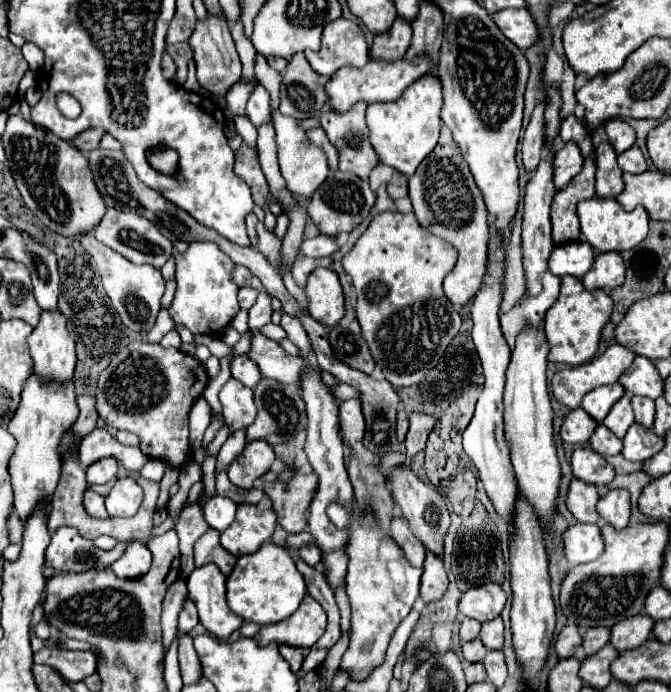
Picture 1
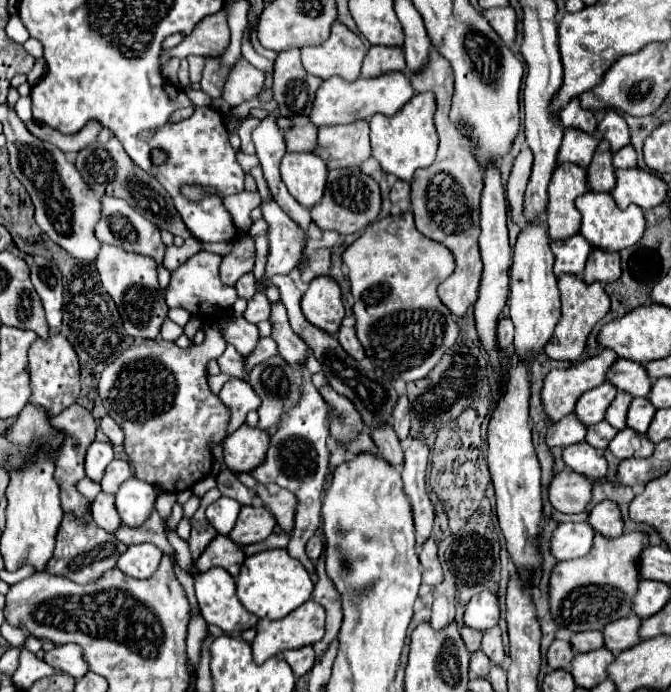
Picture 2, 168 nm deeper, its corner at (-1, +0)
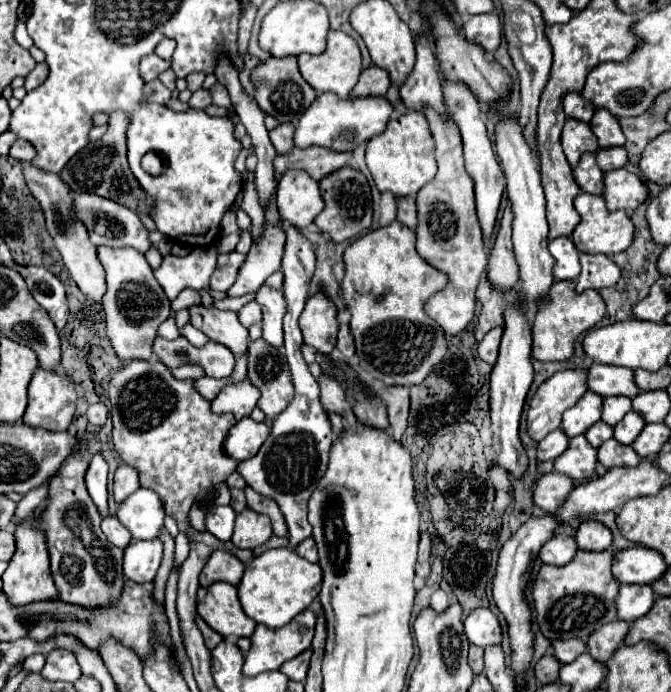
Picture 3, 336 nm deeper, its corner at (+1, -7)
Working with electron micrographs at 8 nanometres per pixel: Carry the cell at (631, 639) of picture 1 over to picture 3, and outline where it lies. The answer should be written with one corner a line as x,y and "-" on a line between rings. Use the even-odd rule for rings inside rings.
614,620
600,626
596,632
592,632
592,636
586,642
588,654
598,662
606,662
614,654
614,650
620,644
624,644
628,630
630,630
630,624
624,620

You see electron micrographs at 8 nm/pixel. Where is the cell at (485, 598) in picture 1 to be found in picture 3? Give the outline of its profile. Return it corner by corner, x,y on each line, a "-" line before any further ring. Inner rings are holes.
476,608
472,614
468,614
464,620
464,632
470,644
476,644
480,648
502,642
500,622
488,608

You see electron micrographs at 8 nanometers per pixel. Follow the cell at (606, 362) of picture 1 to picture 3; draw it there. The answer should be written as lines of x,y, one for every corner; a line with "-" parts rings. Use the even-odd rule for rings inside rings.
562,370
548,378
530,400
526,432
534,442
560,428
564,410
572,408
586,388
586,370

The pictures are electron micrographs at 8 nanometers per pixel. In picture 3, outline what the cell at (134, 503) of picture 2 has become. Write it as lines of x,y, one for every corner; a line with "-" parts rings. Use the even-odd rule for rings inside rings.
138,488
128,496
116,514
130,530
134,540
152,540
164,528
164,504
160,496
148,488

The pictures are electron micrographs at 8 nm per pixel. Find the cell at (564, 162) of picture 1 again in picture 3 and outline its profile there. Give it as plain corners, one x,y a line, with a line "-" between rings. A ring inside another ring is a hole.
568,118
562,130
562,148
570,166
576,166
582,152
596,152
598,140
588,124

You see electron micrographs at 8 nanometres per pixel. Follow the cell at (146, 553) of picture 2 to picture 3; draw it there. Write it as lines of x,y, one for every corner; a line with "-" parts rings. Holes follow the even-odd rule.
146,540
130,544
124,552
124,574
134,582
152,582
162,560
162,542

